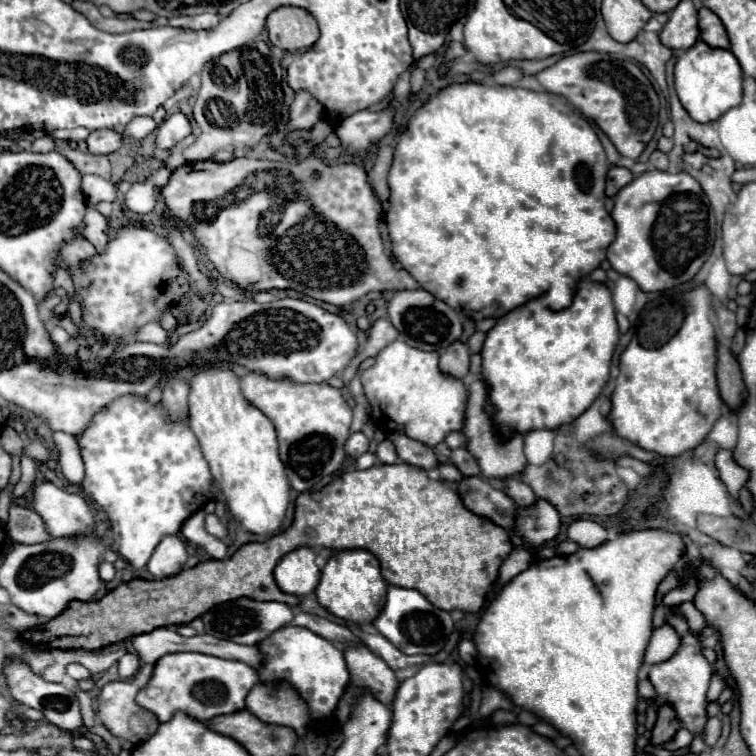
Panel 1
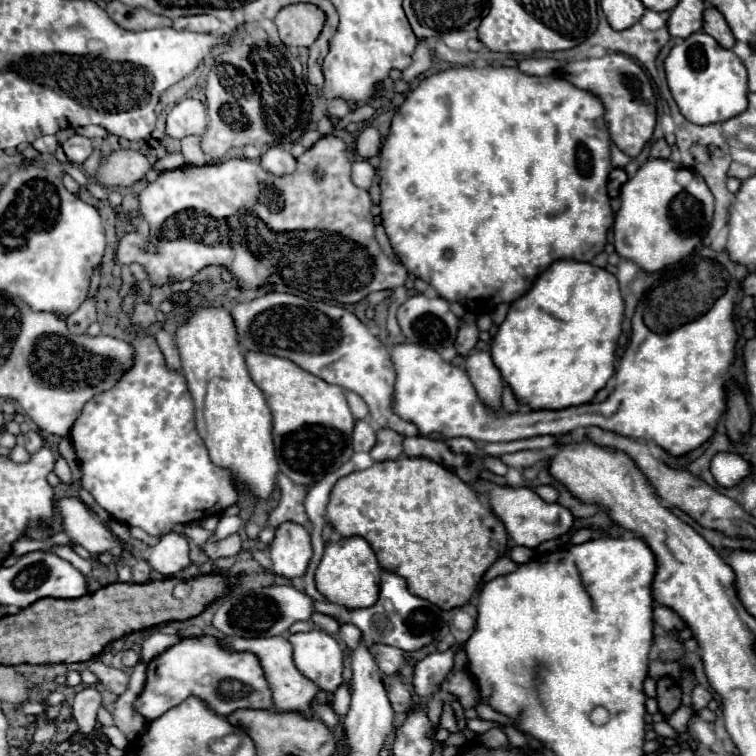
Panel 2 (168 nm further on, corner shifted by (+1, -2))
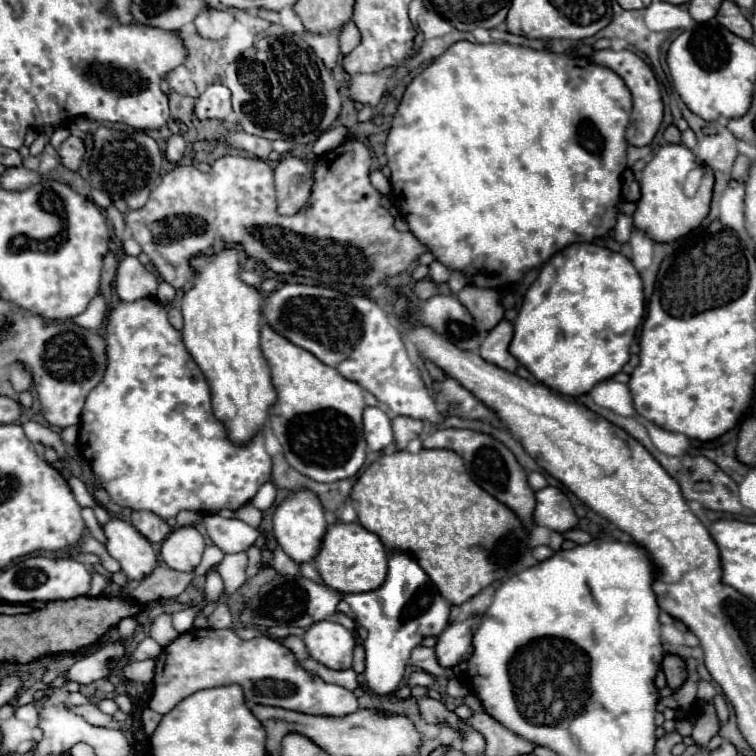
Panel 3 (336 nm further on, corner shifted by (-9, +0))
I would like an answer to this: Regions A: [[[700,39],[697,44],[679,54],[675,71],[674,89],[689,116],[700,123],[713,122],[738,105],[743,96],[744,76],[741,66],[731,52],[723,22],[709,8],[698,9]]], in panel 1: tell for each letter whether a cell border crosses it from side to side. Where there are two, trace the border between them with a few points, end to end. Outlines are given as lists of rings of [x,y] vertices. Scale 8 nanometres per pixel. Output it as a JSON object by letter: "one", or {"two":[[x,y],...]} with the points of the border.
{"A":{"two":[[699,39],[710,47],[729,49]]}}

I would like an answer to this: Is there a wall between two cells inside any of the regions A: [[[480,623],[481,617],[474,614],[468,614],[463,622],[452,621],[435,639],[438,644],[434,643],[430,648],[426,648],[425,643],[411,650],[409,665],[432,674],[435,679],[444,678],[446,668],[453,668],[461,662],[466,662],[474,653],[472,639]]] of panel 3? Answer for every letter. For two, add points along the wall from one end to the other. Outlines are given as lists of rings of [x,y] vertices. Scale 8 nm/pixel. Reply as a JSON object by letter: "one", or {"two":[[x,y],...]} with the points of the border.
{"A":{"two":[[433,644],[435,659],[445,668]]}}

